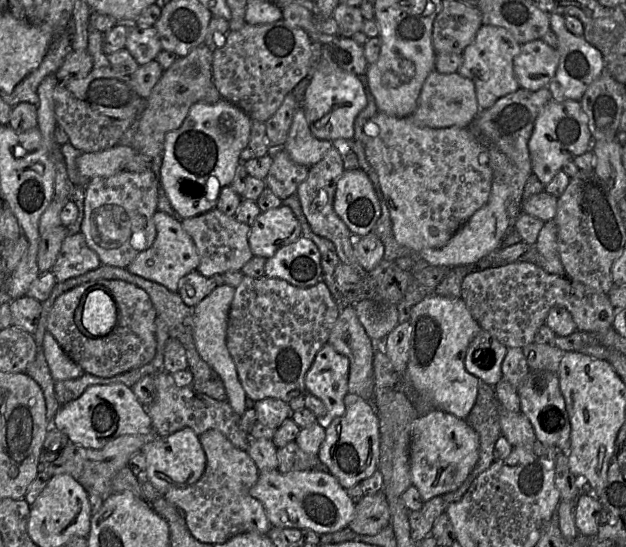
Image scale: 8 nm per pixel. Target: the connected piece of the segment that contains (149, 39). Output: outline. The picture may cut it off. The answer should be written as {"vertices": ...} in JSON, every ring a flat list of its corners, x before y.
{"vertices":[[134,23,129,25,125,48,139,66,155,60,158,53,162,50,154,26,151,28,140,28]]}

